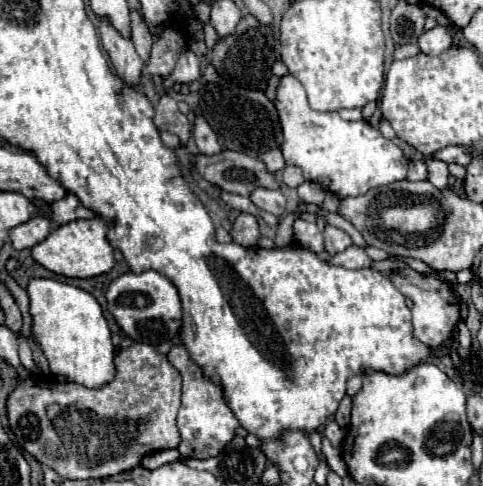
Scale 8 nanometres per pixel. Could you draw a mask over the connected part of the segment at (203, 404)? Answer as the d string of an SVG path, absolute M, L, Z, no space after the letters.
M183 345L171 347L167 359L183 377L183 403L177 415L177 429L181 433L181 443L177 449L185 457L195 457L195 459L213 457L235 437L235 429L239 427L239 423L233 417L229 405L225 403L221 389L203 377L201 369L189 359L187 349Z

